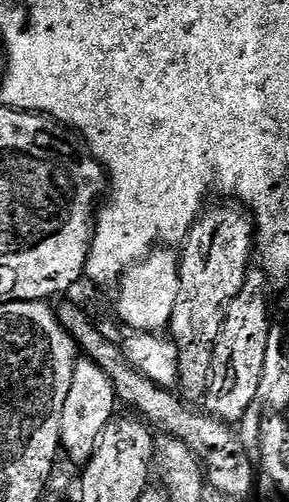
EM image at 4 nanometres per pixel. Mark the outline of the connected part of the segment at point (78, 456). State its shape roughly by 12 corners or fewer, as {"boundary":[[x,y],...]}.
{"boundary":[[79,358],[61,410],[62,451],[86,466],[117,415],[109,376]]}

